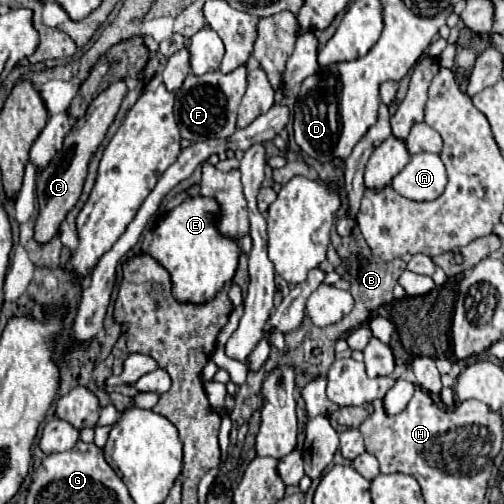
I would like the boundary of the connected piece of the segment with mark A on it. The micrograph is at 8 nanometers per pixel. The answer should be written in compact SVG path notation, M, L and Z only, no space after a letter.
M415 154L409 164L393 178L391 186L409 200L435 200L443 194L447 174L437 154Z

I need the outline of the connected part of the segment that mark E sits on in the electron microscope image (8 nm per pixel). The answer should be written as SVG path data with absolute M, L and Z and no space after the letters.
M193 196L183 200L171 212L167 212L165 218L153 230L153 238L147 252L163 268L169 270L173 294L179 302L205 304L233 280L241 248L235 238L229 238L219 232L219 214L221 206L217 204L217 200Z

